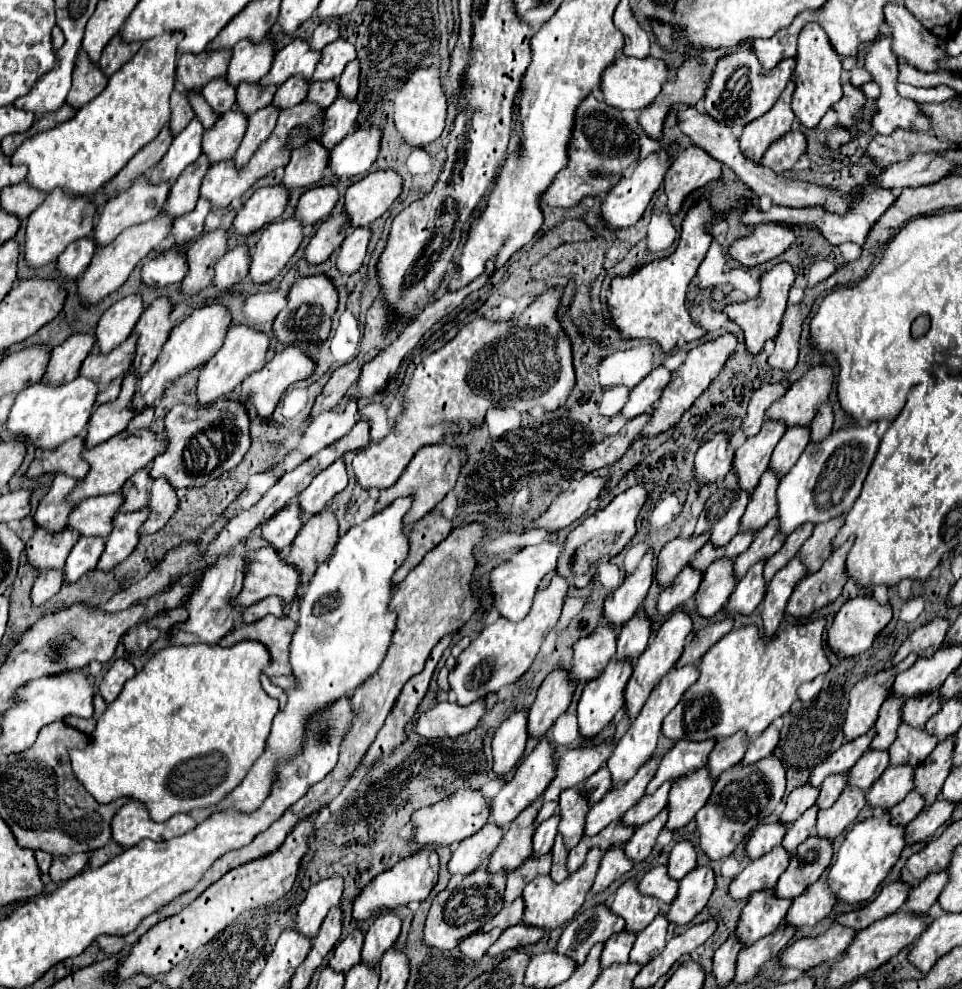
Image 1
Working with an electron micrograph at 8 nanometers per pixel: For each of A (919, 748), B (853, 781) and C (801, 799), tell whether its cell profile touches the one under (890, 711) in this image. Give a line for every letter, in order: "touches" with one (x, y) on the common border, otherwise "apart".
A: touches (896, 736)
B: touches (878, 750)
C: apart

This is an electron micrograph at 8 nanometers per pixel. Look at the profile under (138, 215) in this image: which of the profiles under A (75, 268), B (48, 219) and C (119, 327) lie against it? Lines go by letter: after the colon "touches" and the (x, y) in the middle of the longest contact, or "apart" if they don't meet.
A: touches (94, 241)
B: touches (94, 222)
C: apart

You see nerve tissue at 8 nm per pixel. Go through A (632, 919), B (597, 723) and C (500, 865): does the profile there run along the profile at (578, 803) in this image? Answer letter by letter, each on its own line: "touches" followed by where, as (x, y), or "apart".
A: apart
B: apart
C: apart

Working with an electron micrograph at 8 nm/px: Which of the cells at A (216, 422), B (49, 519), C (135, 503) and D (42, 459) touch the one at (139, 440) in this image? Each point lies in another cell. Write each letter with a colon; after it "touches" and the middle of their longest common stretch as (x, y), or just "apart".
A: touches (160, 452)
B: touches (68, 493)
C: touches (132, 475)
D: touches (86, 462)

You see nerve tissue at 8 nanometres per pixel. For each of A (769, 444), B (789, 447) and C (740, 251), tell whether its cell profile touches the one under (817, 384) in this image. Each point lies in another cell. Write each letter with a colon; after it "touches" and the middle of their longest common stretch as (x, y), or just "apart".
A: touches (777, 421)
B: touches (797, 426)
C: apart

